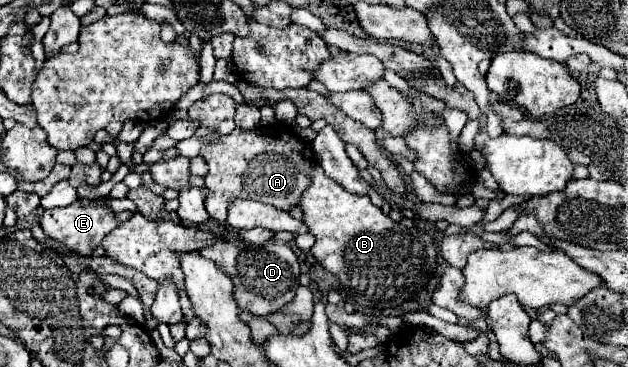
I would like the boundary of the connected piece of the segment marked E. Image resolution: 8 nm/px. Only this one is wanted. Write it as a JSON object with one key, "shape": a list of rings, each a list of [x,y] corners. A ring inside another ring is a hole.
{"shape":[[[77,199],[69,207],[45,211],[39,225],[43,227],[47,237],[63,243],[67,249],[71,249],[71,251],[75,251],[79,255],[89,257],[101,245],[103,237],[115,229],[117,223],[121,223],[121,221],[115,217],[115,213],[105,203],[105,199],[93,199],[93,201],[91,199]]]}

